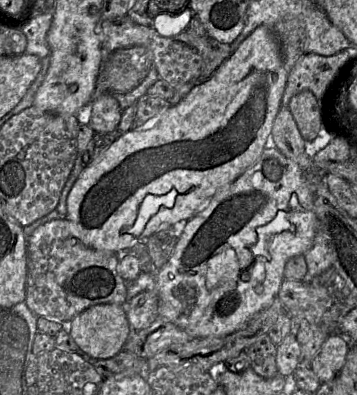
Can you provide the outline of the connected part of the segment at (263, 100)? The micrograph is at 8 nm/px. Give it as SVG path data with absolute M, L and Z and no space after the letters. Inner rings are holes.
M259 26L231 53L209 79L197 83L179 103L170 106L162 115L156 115L138 129L131 129L120 136L93 162L85 166L72 186L66 201L65 219L70 222L71 233L90 248L116 254L139 241L147 243L150 236L168 229L180 221L187 221L201 212L220 189L232 183L250 168L260 158L264 149L271 144L272 127L282 106L288 74L289 70L284 65L280 45L274 32L269 27Z

